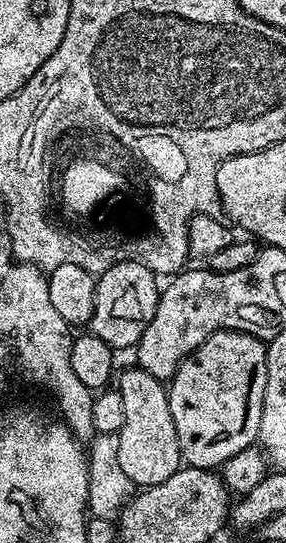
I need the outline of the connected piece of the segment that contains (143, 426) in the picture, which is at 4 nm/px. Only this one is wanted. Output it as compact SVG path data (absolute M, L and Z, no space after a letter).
M133 365L131 369L118 374L117 390L123 399L123 429L118 432L120 437L119 450L117 452L119 465L123 473L131 478L135 487L144 489L153 487L162 481L167 481L171 475L179 471L183 465L181 450L179 449L178 433L175 430L175 421L172 420L170 401L166 386L145 370Z

